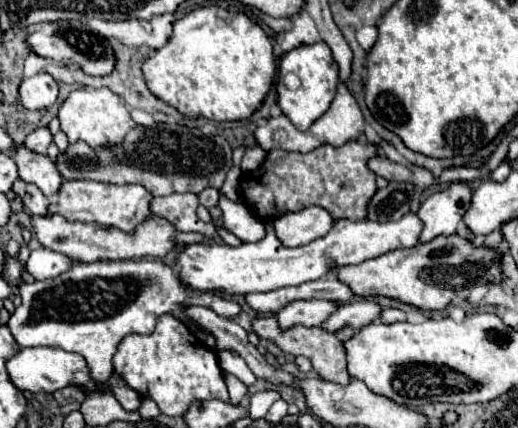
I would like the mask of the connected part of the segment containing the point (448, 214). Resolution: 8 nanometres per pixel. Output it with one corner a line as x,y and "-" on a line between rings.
452,182
448,188
430,194
418,210
418,218
424,222
420,242
454,234
470,208
472,194
474,190
466,182

